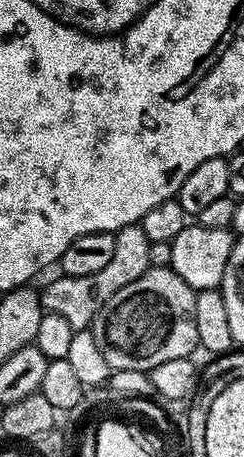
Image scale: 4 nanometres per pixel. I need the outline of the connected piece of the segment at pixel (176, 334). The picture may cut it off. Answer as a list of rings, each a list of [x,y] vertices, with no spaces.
[[[150,267],[135,279],[135,283],[127,283],[123,291],[115,291],[115,295],[99,307],[91,326],[95,343],[99,345],[99,351],[103,351],[103,359],[107,359],[110,370],[146,372],[170,359],[189,357],[192,349],[198,348],[195,331],[197,294],[198,290],[183,283],[172,267]]]

